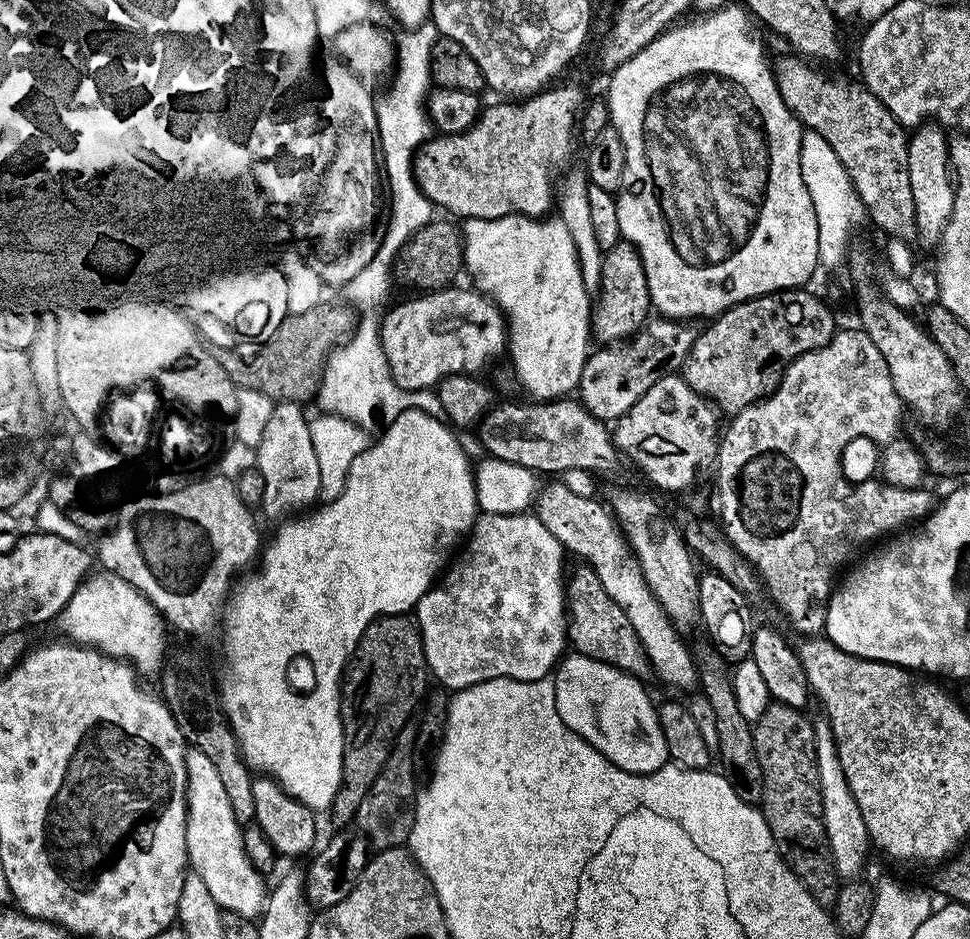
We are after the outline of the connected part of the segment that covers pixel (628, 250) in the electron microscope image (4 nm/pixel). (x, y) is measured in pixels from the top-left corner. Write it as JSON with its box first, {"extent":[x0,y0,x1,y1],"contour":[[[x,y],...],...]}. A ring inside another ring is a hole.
{"extent":[592,242,651,346],"contour":[[[619,242],[604,255],[602,282],[592,313],[592,335],[597,341],[600,339],[604,346],[627,341],[647,325],[651,308],[650,286],[646,286],[646,270],[642,266],[642,258],[636,253],[633,244]]]}

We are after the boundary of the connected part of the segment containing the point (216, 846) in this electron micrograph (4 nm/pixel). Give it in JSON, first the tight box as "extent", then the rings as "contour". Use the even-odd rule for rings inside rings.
{"extent":[188,751,266,922],"contour":[[[189,751],[188,762],[188,862],[191,871],[214,894],[214,902],[228,914],[249,922],[263,917],[266,909],[264,880],[256,873],[244,849],[242,825],[234,818],[230,798],[210,758],[201,752]]]}

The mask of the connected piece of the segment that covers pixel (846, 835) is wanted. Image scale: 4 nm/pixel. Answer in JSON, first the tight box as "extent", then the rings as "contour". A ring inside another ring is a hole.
{"extent":[815,718,870,881],"contour":[[[820,718],[815,721],[816,729],[816,757],[818,758],[818,778],[822,790],[822,802],[824,806],[824,829],[828,838],[828,845],[832,850],[836,872],[841,881],[855,881],[856,875],[864,868],[868,860],[868,848],[870,841],[866,822],[862,822],[862,810],[858,810],[858,802],[854,800],[854,794],[850,792],[850,786],[846,780],[846,774],[842,770],[842,762],[838,758],[838,746],[834,738],[834,730],[828,724],[827,719]]]}

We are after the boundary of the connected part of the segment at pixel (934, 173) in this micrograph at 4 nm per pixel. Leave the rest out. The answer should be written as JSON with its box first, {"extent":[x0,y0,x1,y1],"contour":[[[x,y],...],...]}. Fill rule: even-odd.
{"extent":[908,126,954,249],"contour":[[[921,126],[908,137],[910,154],[910,191],[914,194],[914,237],[924,248],[939,249],[940,239],[954,210],[954,176],[950,171],[948,141],[945,129]]]}

